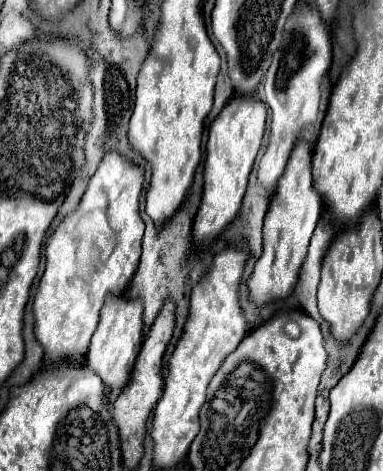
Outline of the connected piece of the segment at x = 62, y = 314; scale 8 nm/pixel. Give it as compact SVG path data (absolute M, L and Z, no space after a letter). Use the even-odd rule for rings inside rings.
M106 152L96 174L90 178L90 184L78 204L78 214L82 216L82 228L56 228L46 244L46 270L40 278L36 296L34 296L34 334L44 348L44 362L54 364L68 358L82 358L90 346L90 338L100 320L100 308L106 296L120 296L128 282L132 280L138 262L140 262L140 244L144 234L144 220L140 218L138 198L142 192L144 174L142 170L124 160L118 152ZM92 222L106 222L110 228L92 238Z

